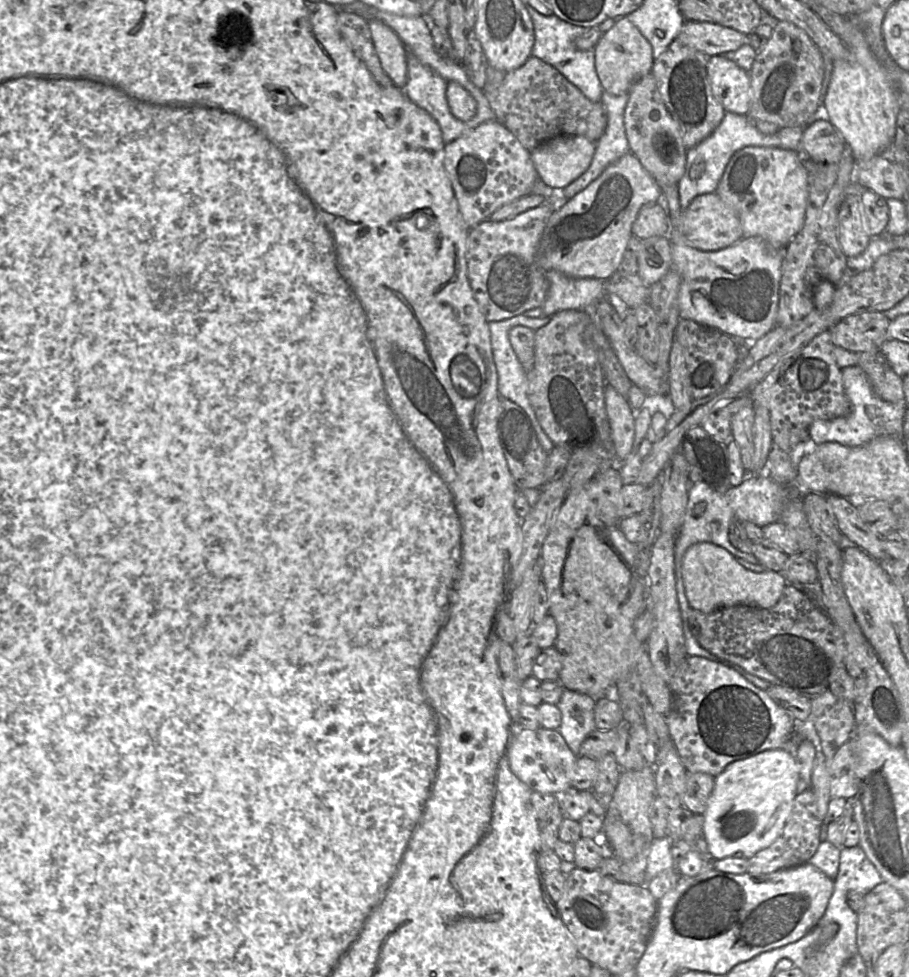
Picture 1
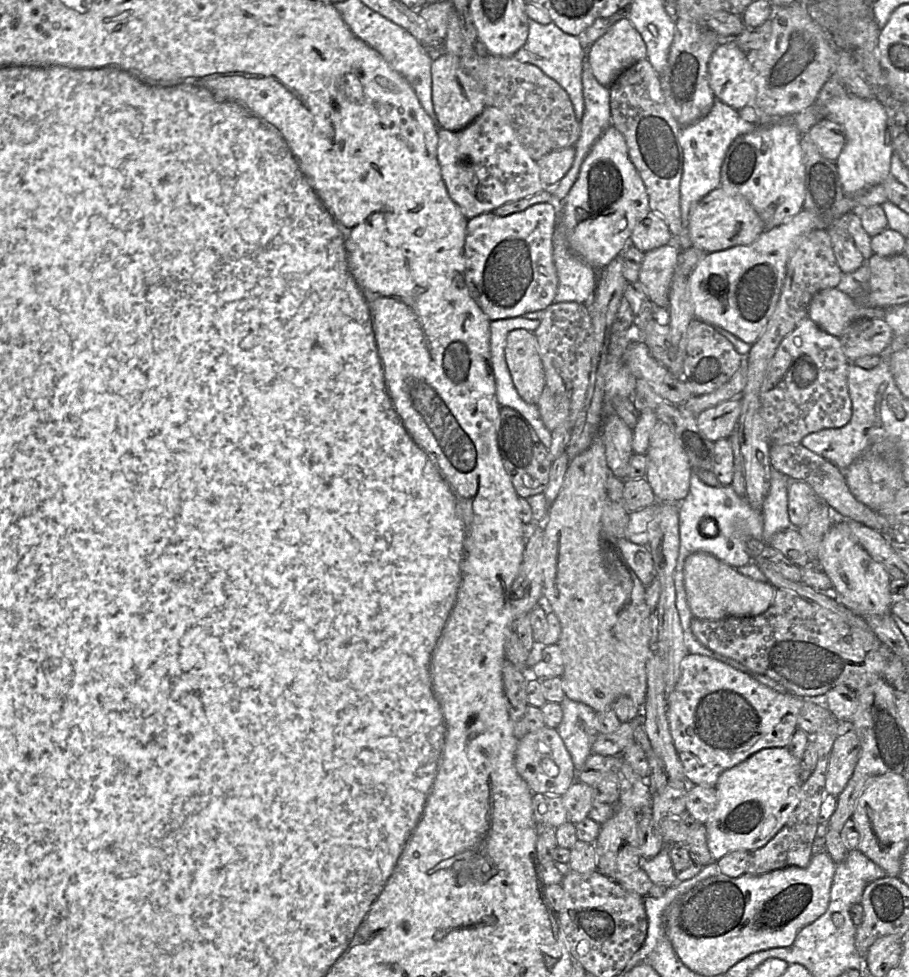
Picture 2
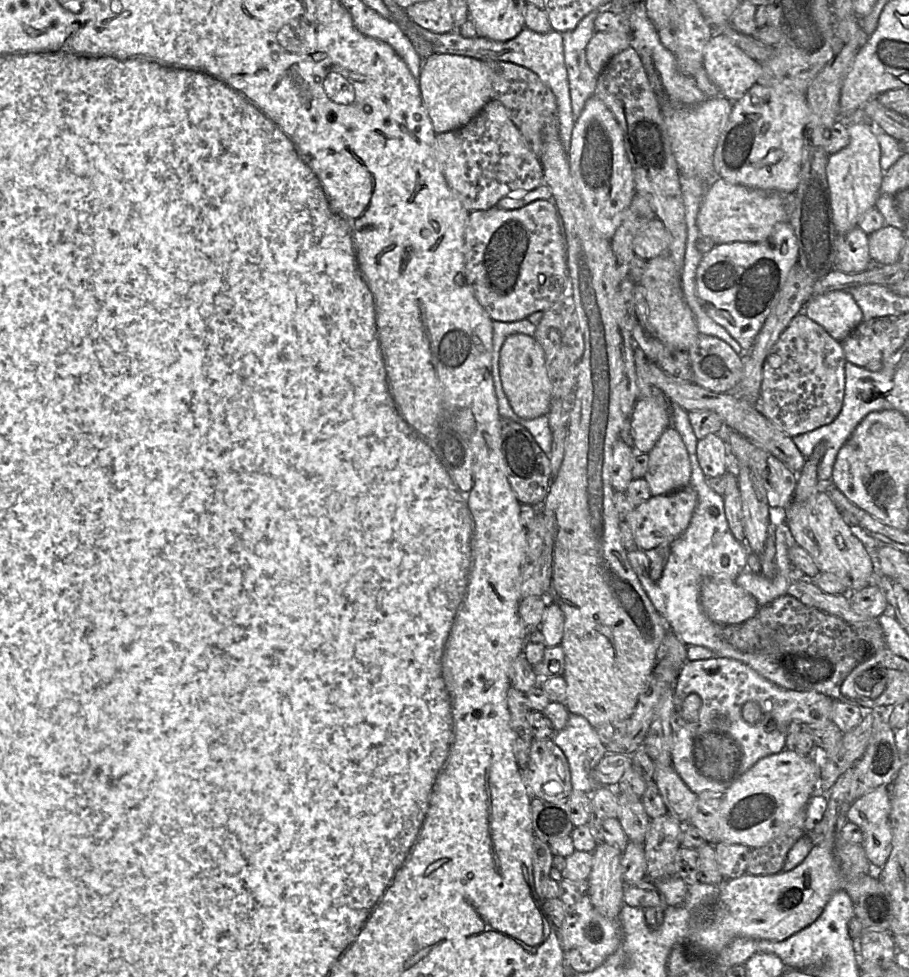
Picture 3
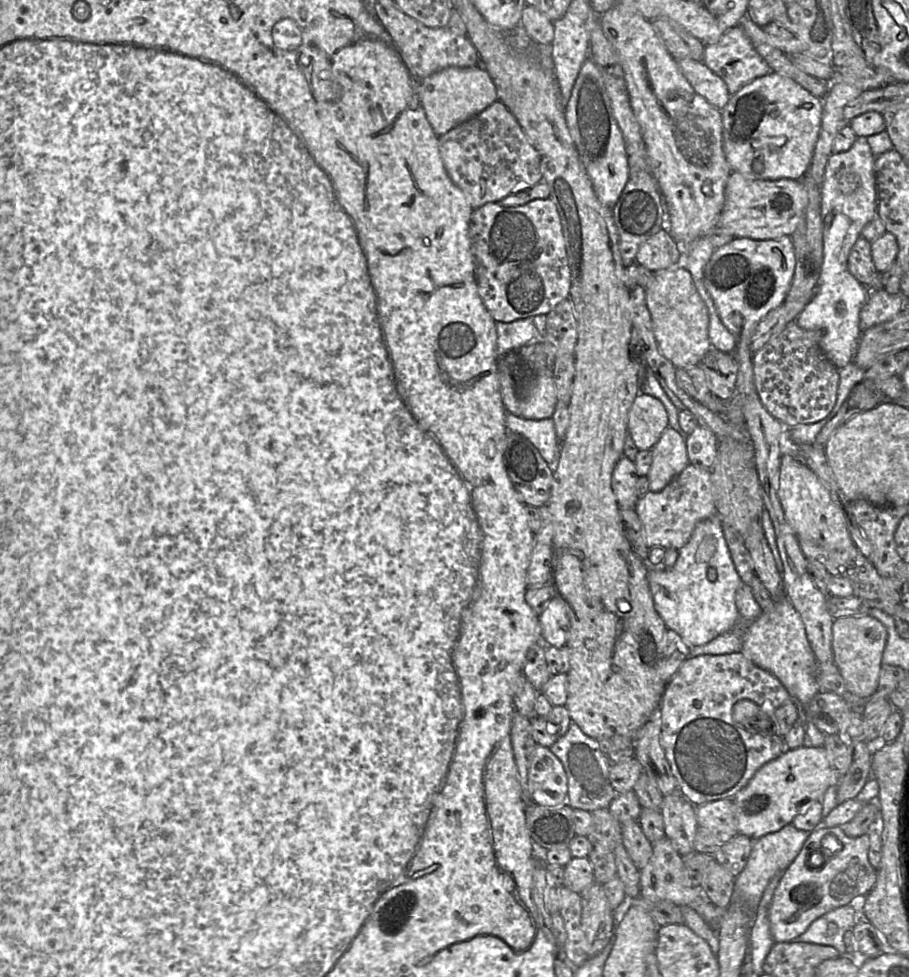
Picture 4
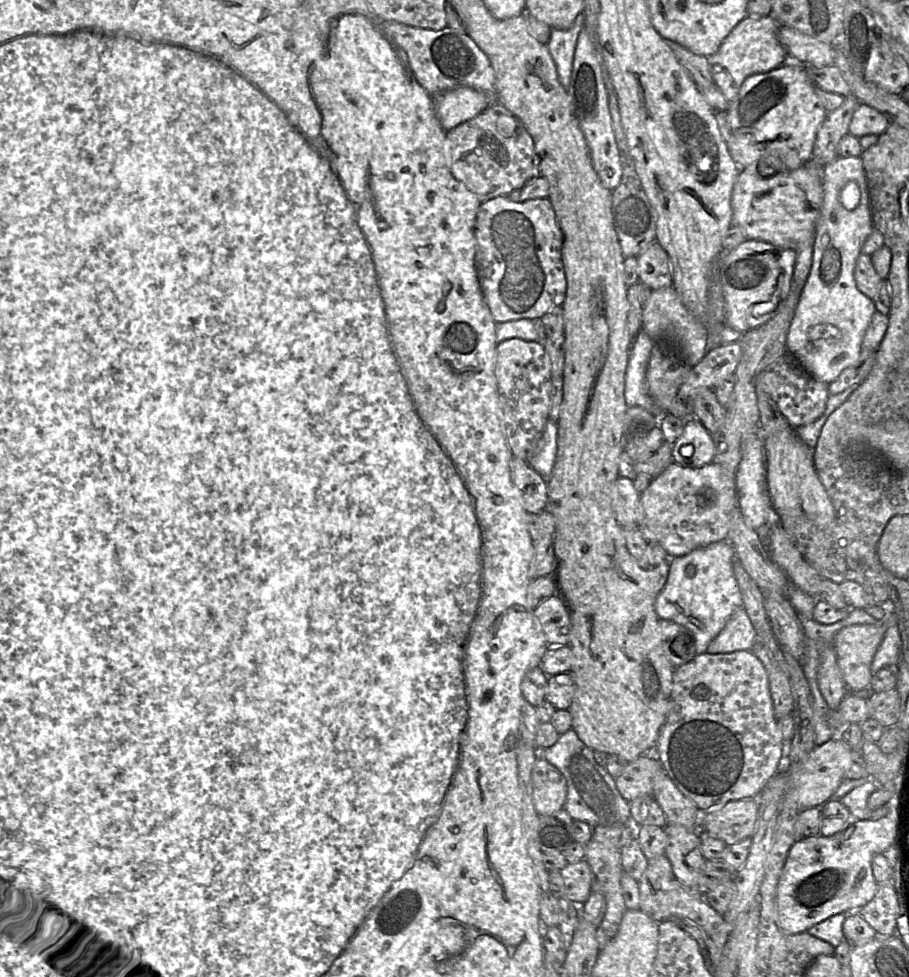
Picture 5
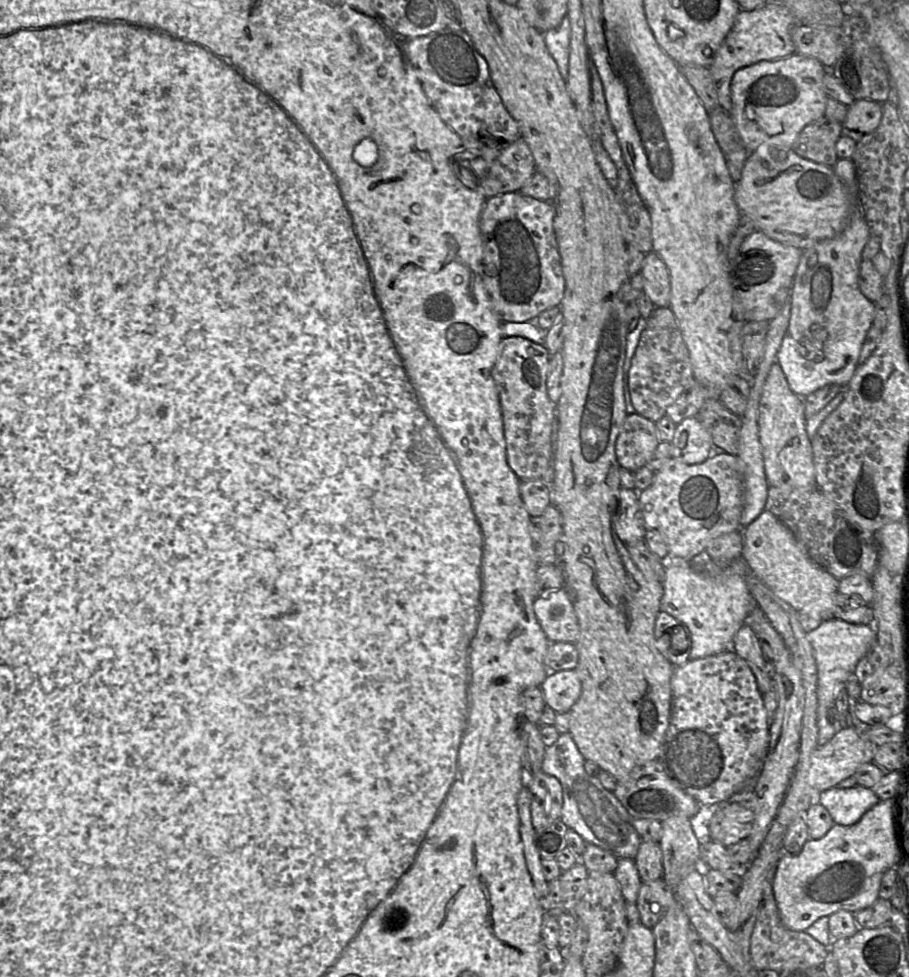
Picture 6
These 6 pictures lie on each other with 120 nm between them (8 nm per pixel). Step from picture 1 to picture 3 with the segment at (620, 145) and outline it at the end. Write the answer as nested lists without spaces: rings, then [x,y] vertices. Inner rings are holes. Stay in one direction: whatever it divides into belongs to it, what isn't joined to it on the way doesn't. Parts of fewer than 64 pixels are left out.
[[[600,11],[589,13],[574,30],[561,33],[571,107],[575,119],[580,115],[587,99],[596,93],[597,75],[588,64],[586,49],[595,33],[595,21]]]

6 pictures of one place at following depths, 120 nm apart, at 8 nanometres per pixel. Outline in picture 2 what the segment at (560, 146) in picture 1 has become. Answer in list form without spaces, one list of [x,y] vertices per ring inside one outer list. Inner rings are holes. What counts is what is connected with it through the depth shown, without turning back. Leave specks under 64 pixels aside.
[[[574,146],[554,150],[539,160],[540,178],[546,187],[554,187],[571,168],[575,157]]]

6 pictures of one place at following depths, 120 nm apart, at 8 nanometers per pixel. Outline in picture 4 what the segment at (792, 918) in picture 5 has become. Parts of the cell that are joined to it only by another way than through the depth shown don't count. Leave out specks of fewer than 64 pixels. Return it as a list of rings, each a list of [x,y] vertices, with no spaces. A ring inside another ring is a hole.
[[[820,825],[810,833],[799,854],[783,872],[774,891],[769,909],[769,924],[772,938],[776,942],[790,942],[803,934],[810,924],[827,912],[850,904],[855,898],[865,898],[873,889],[877,871],[869,861],[870,839],[868,833],[852,838],[842,827],[827,828]]]

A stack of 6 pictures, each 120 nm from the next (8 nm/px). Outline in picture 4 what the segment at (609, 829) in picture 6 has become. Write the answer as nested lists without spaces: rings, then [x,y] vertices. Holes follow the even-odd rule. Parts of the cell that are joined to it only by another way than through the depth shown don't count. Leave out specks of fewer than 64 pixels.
[[[572,721],[568,731],[549,748],[561,761],[567,775],[568,797],[566,803],[573,809],[582,809],[589,812],[608,808],[617,793],[609,779],[611,762],[599,748],[598,741],[587,736]]]

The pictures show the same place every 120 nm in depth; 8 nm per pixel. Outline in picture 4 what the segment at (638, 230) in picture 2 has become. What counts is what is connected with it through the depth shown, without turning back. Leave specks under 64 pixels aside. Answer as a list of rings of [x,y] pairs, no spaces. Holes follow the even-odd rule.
[[[667,228],[660,229],[643,242],[635,258],[638,265],[646,267],[653,273],[681,265],[681,261],[682,248]]]

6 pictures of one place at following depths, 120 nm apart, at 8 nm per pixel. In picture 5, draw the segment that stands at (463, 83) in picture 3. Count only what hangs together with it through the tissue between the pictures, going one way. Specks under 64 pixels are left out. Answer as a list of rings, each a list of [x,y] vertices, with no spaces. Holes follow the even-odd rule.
[[[470,87],[456,88],[431,97],[436,117],[445,131],[475,118],[492,103],[490,95]]]

